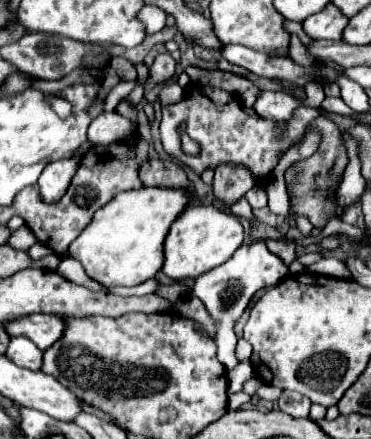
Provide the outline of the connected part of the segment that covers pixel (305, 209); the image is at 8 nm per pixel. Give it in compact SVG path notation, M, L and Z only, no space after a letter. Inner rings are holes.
M319 116L311 126L319 128L319 132L323 134L323 142L309 160L303 160L301 164L293 164L285 170L285 184L287 184L287 196L289 196L291 210L295 214L305 214L315 228L323 228L329 216L341 216L341 210L335 208L335 198L327 198L325 190L327 186L335 186L335 188L339 186L341 174L345 166L349 164L349 154L343 144L343 130L333 120ZM327 174L333 174L333 178L329 178Z

